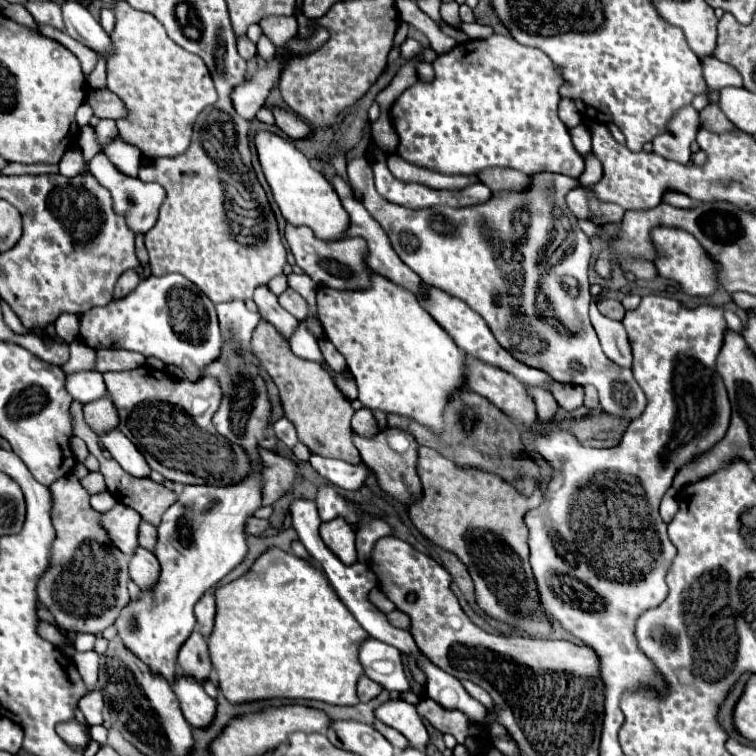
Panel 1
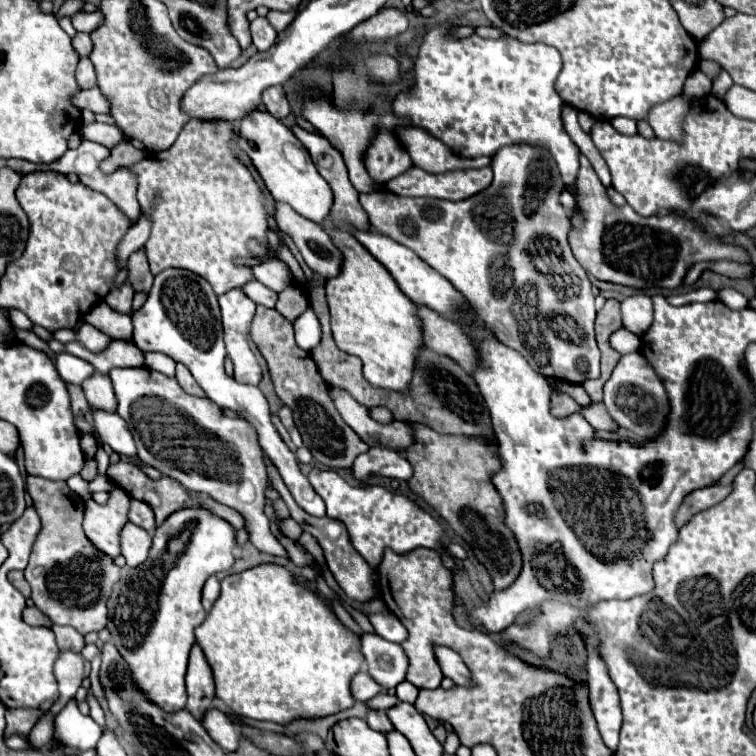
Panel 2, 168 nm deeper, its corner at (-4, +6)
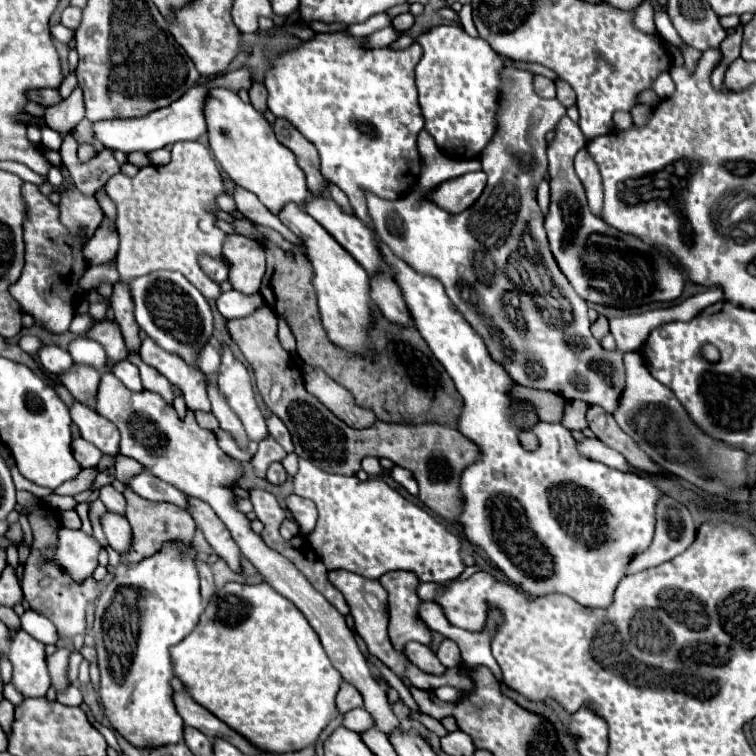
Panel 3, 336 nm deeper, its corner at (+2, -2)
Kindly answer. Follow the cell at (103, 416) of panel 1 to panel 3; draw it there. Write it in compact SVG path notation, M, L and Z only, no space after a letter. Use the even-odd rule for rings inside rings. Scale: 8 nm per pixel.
M73 364L67 372L59 374L57 378L73 394L75 400L79 400L89 408L95 408L95 398L97 398L97 388L101 378L99 370L95 370L93 366Z

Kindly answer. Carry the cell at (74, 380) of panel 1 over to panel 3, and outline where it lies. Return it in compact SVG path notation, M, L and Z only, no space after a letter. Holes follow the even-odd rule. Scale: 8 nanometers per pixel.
M43 344L39 348L39 364L49 374L61 374L73 364L73 358L67 350L63 350L55 344Z

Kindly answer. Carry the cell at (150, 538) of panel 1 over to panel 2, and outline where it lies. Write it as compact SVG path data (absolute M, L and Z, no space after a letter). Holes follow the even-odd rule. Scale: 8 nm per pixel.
M133 500L131 502L131 512L129 512L129 520L137 526L141 526L143 530L147 530L149 534L155 532L155 516L151 512L151 508L141 502L141 500Z

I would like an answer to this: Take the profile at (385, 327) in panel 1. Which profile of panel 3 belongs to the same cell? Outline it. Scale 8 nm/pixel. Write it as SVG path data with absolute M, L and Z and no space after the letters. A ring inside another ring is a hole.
M287 204L279 214L279 220L301 240L305 258L313 268L313 288L317 292L323 326L329 338L347 352L367 352L367 330L371 324L373 302L369 300L369 274L361 264L341 246L337 240L297 204Z

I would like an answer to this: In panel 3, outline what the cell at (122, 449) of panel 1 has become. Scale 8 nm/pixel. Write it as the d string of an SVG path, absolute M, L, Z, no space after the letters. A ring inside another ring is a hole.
M73 402L69 406L69 414L73 424L79 428L81 436L95 444L103 454L117 454L117 444L119 444L119 432L117 426L103 416L99 416L95 410L81 402Z

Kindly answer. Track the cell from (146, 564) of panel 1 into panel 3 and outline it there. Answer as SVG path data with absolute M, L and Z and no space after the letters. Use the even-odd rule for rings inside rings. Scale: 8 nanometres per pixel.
M111 510L101 514L101 528L109 540L109 546L115 552L123 552L125 548L129 548L129 540L131 540L131 528L129 522L125 520L125 516L115 514Z

